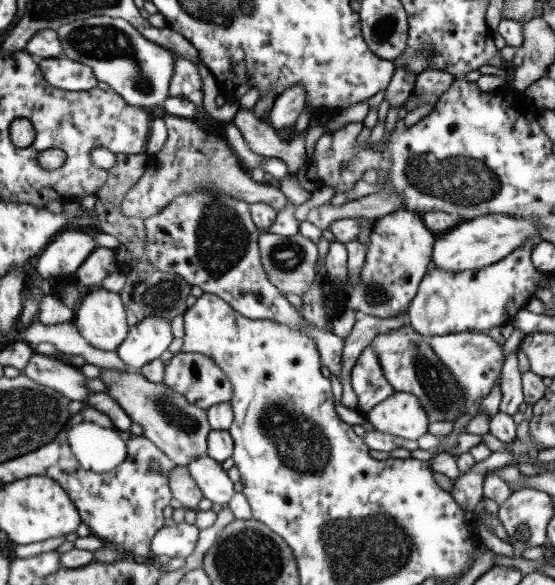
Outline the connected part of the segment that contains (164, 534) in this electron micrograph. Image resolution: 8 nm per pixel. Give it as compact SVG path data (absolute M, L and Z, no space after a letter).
M185 521L162 526L150 538L149 552L152 556L168 558L186 558L192 554L198 539L196 526Z

